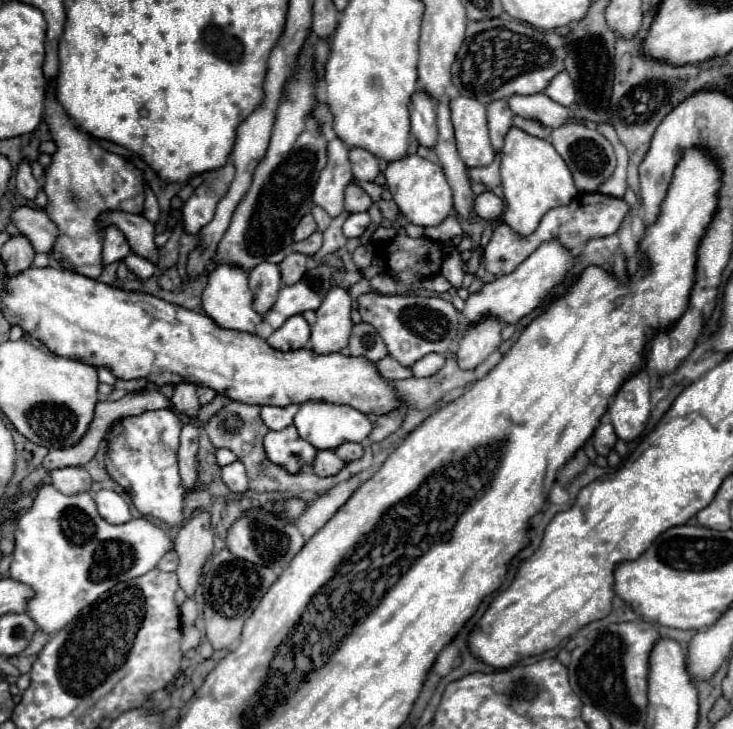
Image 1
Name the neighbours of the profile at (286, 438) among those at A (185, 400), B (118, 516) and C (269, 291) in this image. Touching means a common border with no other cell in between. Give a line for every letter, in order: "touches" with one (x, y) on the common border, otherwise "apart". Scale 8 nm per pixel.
A: apart
B: apart
C: apart

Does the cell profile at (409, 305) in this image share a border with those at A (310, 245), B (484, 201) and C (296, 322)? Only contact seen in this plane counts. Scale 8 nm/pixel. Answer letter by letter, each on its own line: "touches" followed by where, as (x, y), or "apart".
A: apart
B: apart
C: apart

